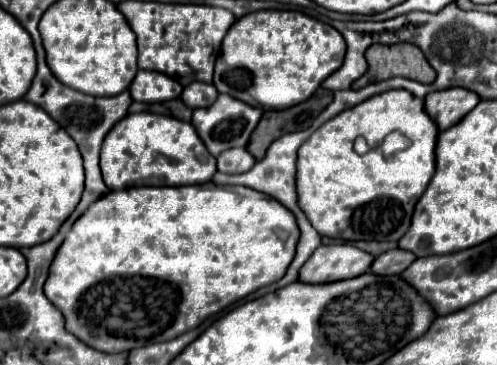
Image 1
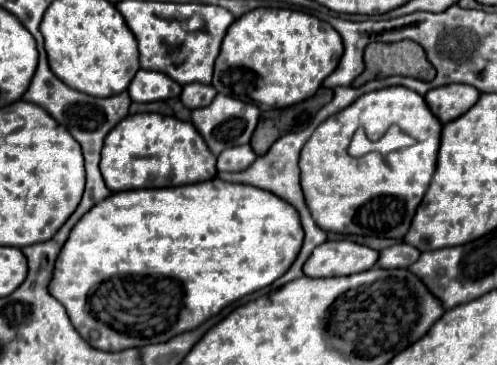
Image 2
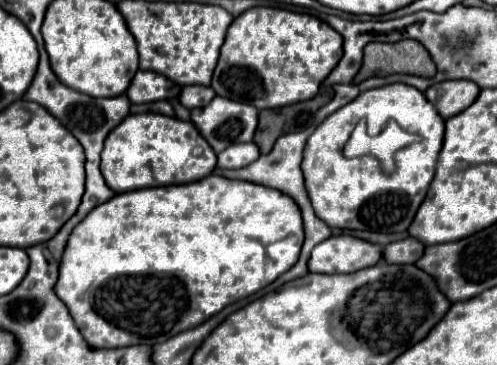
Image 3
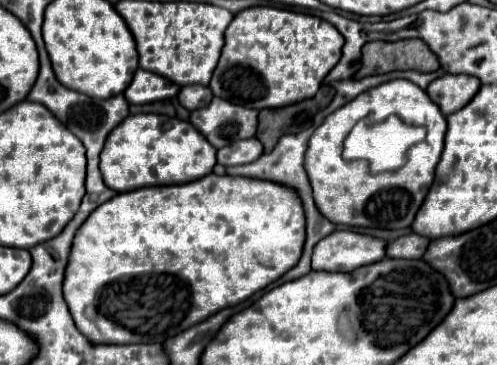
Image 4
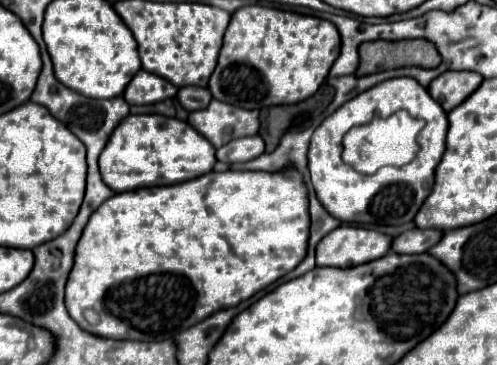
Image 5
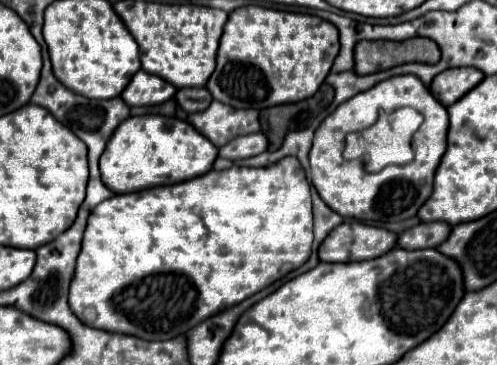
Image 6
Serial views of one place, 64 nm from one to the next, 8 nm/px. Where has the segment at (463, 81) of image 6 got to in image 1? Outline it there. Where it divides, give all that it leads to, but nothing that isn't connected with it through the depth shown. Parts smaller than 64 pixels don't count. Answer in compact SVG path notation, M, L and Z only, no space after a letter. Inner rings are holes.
M450 88L444 92L428 94L424 100L424 108L442 132L458 124L478 102L480 98L474 92L468 92L464 88Z

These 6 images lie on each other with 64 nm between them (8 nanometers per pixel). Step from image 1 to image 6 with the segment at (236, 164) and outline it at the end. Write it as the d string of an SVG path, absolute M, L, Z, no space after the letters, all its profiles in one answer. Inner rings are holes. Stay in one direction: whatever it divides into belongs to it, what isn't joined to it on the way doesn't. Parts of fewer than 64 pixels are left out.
M256 132L252 136L238 136L236 140L228 142L224 148L220 148L218 156L228 158L228 160L242 160L242 158L252 158L258 156L268 148L268 140L262 132Z

